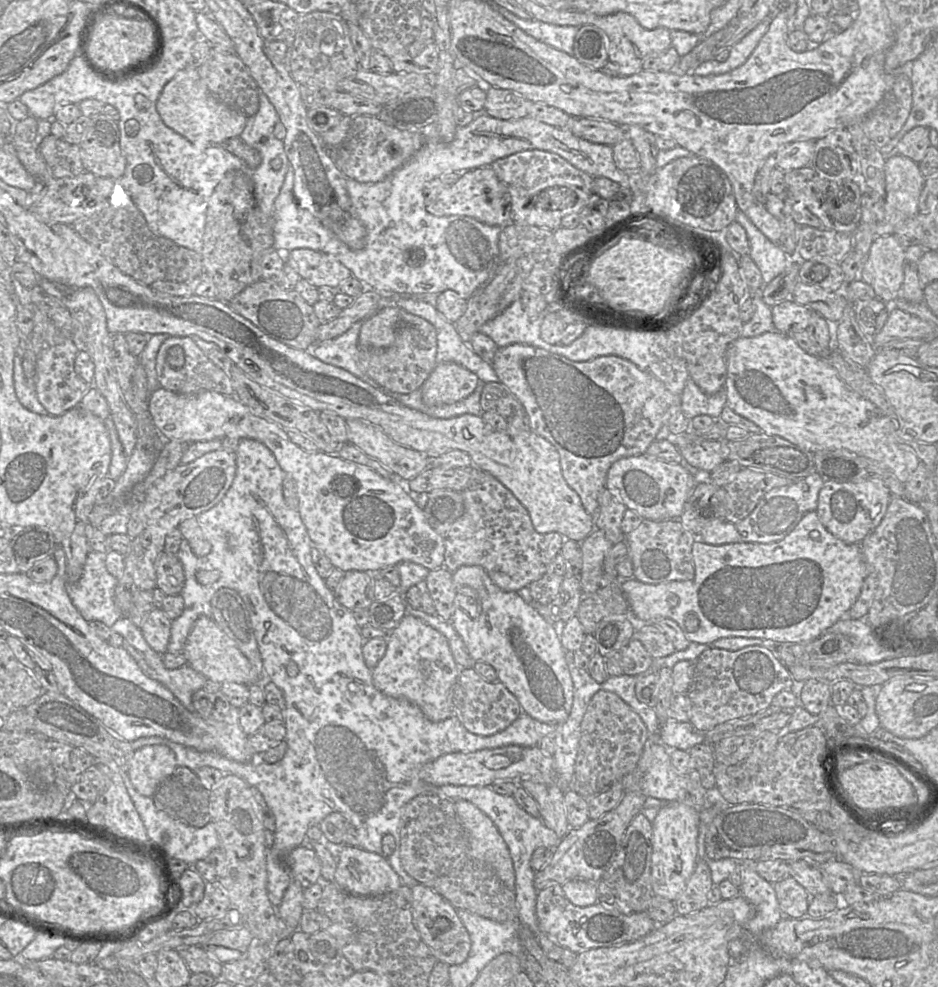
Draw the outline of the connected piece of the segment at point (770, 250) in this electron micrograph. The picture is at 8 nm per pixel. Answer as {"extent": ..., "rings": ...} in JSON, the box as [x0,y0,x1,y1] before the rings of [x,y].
{"extent":[735,211,790,284],"rings":[[[737,211],[735,221],[746,231],[749,256],[759,268],[764,284],[771,282],[790,265],[790,257],[779,245],[772,243],[742,211]]]}

